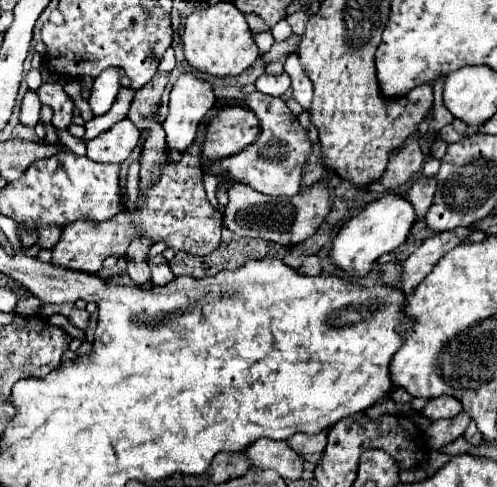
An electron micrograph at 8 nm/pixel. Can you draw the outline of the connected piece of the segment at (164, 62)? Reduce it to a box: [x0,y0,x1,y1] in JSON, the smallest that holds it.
[157,47,176,73]

